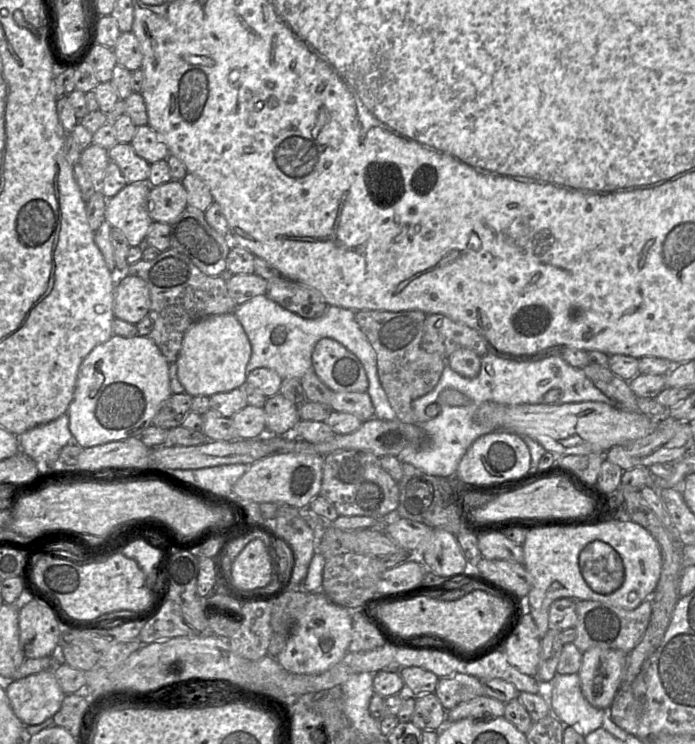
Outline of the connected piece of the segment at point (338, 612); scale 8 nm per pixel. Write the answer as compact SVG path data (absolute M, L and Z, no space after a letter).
M321 591L310 592L308 602L297 610L297 622L284 649L275 657L291 673L320 674L337 664L349 651L352 640L352 612L333 603Z

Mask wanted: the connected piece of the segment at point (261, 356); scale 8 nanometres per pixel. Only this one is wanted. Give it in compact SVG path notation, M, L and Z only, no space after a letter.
M259 295L238 305L233 313L251 345L252 352L246 366L246 374L253 369L265 367L274 370L282 379L300 379L312 368L312 352L315 344L322 338L332 338L360 360L368 379L366 392L374 408L374 417L379 420L396 419L396 414L378 377L376 353L356 321L356 312L338 306L328 306L320 318L306 319L286 310L266 295Z

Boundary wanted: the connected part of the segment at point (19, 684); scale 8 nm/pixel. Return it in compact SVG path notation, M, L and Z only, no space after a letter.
M54 670L2 682L13 712L25 726L39 725L53 718L66 696Z

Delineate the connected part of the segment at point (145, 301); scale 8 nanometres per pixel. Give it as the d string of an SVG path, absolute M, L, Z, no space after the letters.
M123 273L117 275L114 290L114 317L136 325L150 309L149 289L144 280Z

